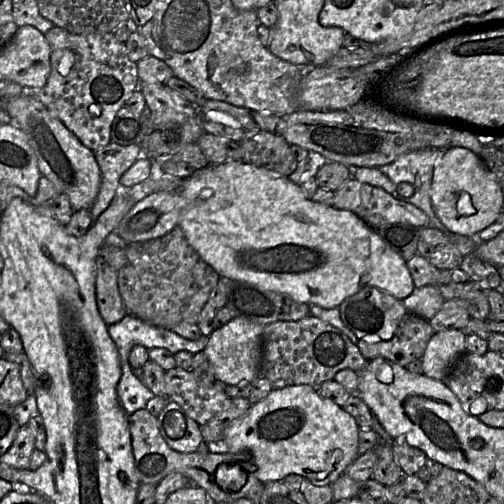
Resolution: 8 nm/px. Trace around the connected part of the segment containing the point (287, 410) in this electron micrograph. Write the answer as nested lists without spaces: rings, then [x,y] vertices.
[[[301,384],[273,389],[265,399],[253,404],[245,415],[232,421],[221,441],[207,444],[212,453],[250,452],[256,466],[254,476],[263,483],[283,481],[286,476],[297,474],[316,486],[324,486],[333,485],[357,458],[359,431],[355,419],[342,407],[323,398],[310,385]]]

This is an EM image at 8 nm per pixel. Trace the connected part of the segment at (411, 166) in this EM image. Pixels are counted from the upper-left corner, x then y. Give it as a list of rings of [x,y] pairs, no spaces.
[[[420,149],[400,155],[393,162],[378,167],[381,172],[389,177],[389,179],[397,186],[400,183],[410,183],[414,186],[414,193],[401,200],[413,204],[421,209],[430,219],[430,226],[435,227],[443,232],[448,232],[446,227],[437,217],[430,198],[430,187],[433,178],[434,168],[442,158],[447,149]]]

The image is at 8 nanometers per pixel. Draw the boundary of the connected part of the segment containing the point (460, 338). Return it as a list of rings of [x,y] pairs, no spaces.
[[[463,330],[435,332],[422,356],[422,372],[425,376],[445,381],[457,359],[465,353],[466,334]]]

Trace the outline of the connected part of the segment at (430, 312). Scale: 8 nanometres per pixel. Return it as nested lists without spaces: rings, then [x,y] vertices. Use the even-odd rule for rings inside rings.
[[[427,285],[413,290],[413,292],[402,300],[409,313],[430,320],[441,309],[445,302],[439,285]]]

